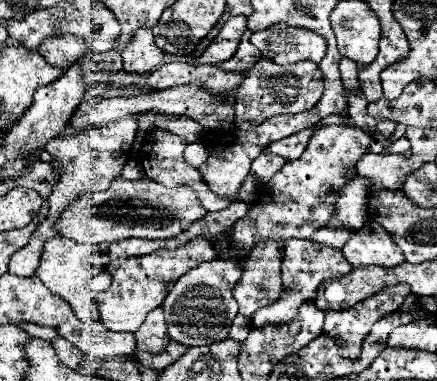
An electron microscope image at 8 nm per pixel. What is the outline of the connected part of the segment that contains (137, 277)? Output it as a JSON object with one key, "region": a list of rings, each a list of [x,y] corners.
{"region":[[[205,238],[189,240],[189,244],[183,244],[175,250],[161,250],[153,252],[149,256],[131,256],[121,260],[111,260],[107,266],[107,274],[111,274],[113,282],[109,290],[101,292],[97,296],[99,312],[101,312],[101,324],[113,332],[135,332],[145,316],[163,304],[165,296],[173,288],[173,284],[191,268],[195,268],[203,260],[213,260],[215,252]]]}

